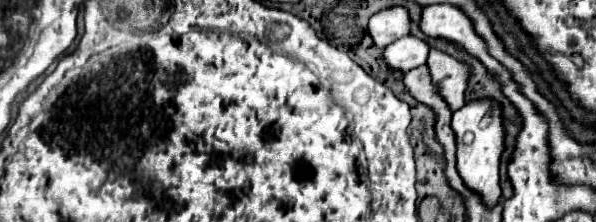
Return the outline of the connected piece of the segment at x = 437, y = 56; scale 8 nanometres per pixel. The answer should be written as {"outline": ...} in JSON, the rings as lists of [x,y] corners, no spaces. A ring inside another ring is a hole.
{"outline":[[[437,48],[429,52],[427,66],[431,70],[433,82],[443,90],[447,104],[451,104],[451,110],[459,110],[465,104],[465,90],[469,86],[471,66]]]}

